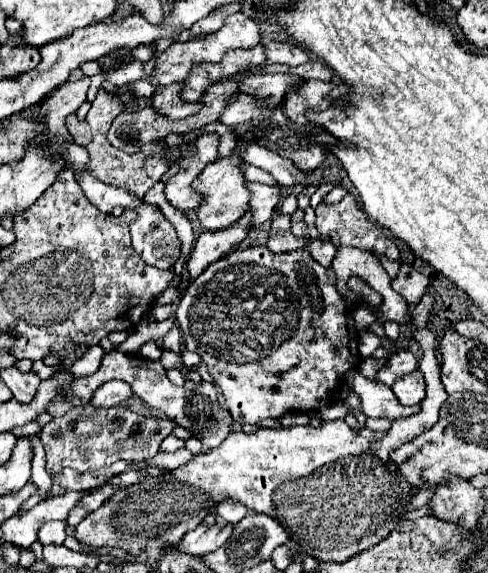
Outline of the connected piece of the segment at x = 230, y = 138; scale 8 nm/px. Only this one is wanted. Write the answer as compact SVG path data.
M219 121L207 124L198 130L191 131L188 134L189 141L195 141L199 135L204 133L216 133L220 136L221 157L227 157L236 148L238 138L229 127Z

